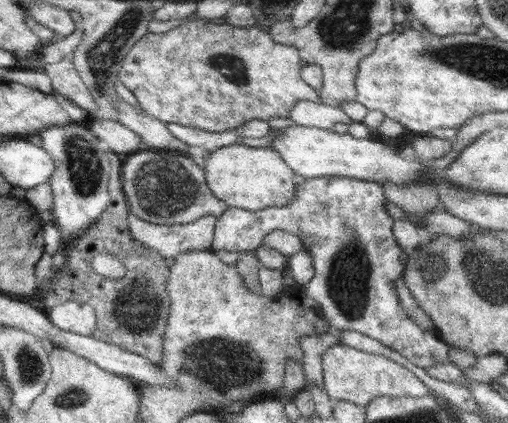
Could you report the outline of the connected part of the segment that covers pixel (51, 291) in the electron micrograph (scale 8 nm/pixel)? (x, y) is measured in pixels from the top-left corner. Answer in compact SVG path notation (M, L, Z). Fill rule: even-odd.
M112 171L112 175L109 175L109 178L110 181L107 188L110 195L110 204L106 206L106 210L86 232L78 235L78 239L72 241L73 245L69 246L65 255L68 259L65 267L58 269L56 277L47 283L47 289L43 291L42 302L46 311L52 308L52 306L66 302L66 300L74 300L92 306L97 318L97 327L92 335L94 339L117 344L118 347L142 355L150 363L159 365L163 356L163 336L168 326L167 320L170 318L170 296L166 292L166 281L168 281L170 270L165 264L164 258L151 251L151 249L148 250L140 246L140 241L132 239L132 235L129 234L127 229L127 218L130 214L129 206L121 187L121 172L116 173L116 171ZM99 254L109 254L117 261L120 261L124 269L126 269L124 276L112 280L96 273L91 267L91 262Z

